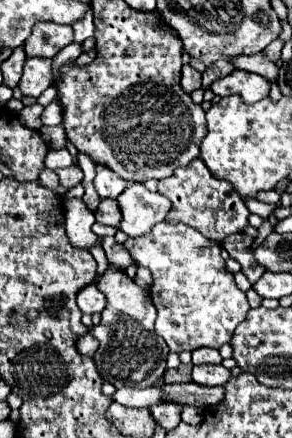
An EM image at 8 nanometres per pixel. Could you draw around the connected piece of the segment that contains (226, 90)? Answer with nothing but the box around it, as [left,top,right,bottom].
[209,70,269,104]

